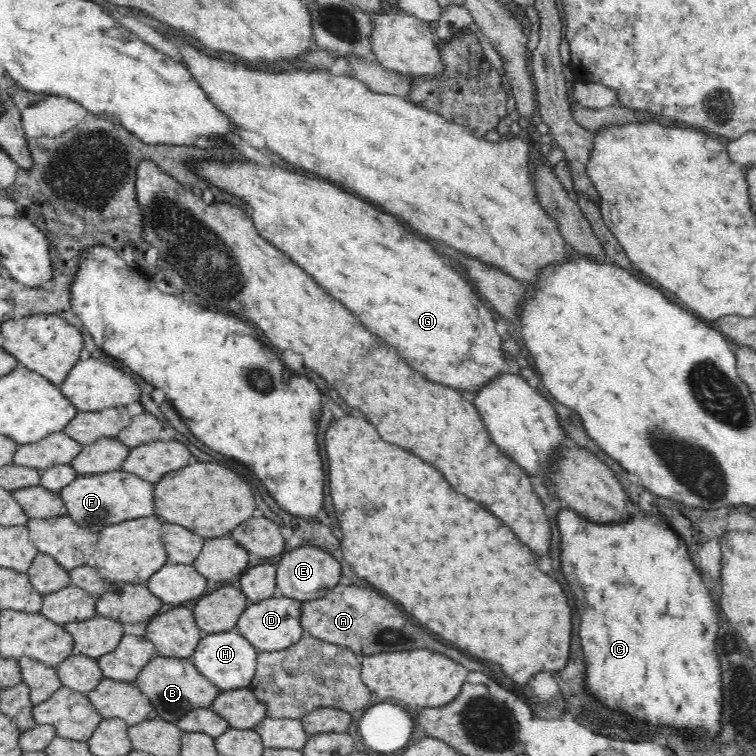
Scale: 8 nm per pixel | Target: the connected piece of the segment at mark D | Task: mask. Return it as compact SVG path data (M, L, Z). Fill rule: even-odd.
M274 596L257 603L249 603L235 621L235 630L250 641L258 651L272 652L286 648L300 640L305 634L299 622L299 600Z

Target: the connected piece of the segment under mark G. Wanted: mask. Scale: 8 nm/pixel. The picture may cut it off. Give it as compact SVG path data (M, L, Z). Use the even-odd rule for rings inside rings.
M211 160L196 162L194 171L248 204L258 232L262 232L270 244L278 244L286 256L294 256L294 260L298 260L298 264L302 264L302 268L306 268L306 272L310 272L310 276L314 276L314 280L318 280L330 296L340 300L354 316L358 316L370 332L392 344L416 372L438 384L464 390L470 398L501 376L504 350L498 350L502 340L496 334L496 322L490 310L474 294L472 286L454 272L430 244L404 230L394 216L378 212L348 191L342 192L339 186L336 188L324 180L306 178L284 168L262 166L244 160L232 163Z

